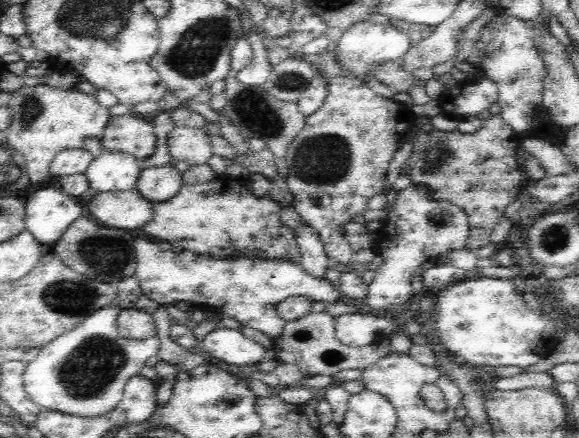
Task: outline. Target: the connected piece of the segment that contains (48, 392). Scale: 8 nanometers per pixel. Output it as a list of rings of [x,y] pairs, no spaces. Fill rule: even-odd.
[[[111,303],[40,348],[39,355],[28,363],[23,375],[25,391],[29,398],[42,409],[60,411],[64,414],[94,416],[110,412],[122,398],[127,380],[145,367],[145,361],[149,357],[158,355],[160,348],[160,339],[157,335],[149,339],[125,339],[120,336],[116,326],[119,312],[120,310],[115,309]]]

